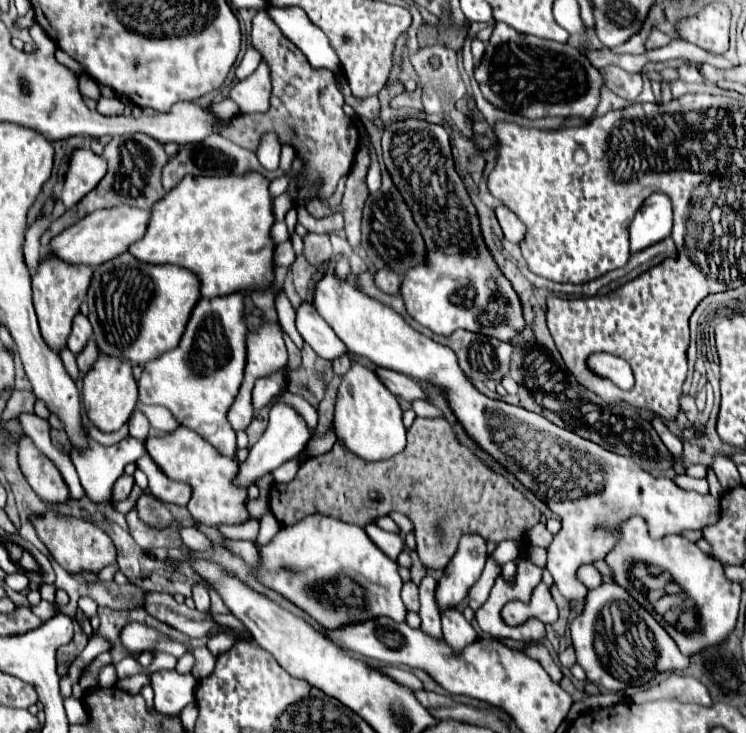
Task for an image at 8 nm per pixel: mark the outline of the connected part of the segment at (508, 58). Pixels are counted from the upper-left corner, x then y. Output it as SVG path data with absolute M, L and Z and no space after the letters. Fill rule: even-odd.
M495 23L481 65L475 69L475 79L483 97L511 113L527 119L539 117L583 117L591 119L601 101L603 75L575 47L533 35L515 33L505 23Z

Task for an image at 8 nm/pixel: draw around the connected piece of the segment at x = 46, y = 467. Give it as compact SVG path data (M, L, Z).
M27 437L19 445L19 465L21 465L21 471L27 477L29 485L45 501L59 503L69 497L69 489L67 489L59 469Z

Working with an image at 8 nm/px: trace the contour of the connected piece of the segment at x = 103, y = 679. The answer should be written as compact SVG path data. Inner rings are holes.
M105 665L99 673L99 685L101 687L113 687L115 685L115 679L117 679L117 671L115 671L115 665Z

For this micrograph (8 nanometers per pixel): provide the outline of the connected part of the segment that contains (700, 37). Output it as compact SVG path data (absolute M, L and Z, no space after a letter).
M711 3L695 17L679 21L677 29L685 41L711 53L723 53L729 49L729 19L727 5Z

